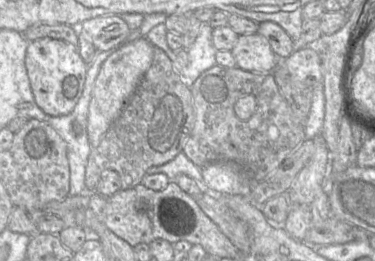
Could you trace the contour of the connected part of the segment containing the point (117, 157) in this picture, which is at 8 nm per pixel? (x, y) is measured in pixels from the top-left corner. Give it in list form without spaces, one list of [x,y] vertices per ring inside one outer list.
[[[154,46],[150,68],[99,145],[91,149],[85,174],[88,191],[86,207],[104,223],[107,197],[95,192],[102,172],[109,169],[116,171],[121,179],[121,190],[137,186],[150,167],[166,164],[183,152],[193,129],[194,119],[191,88],[180,80],[167,54]]]

